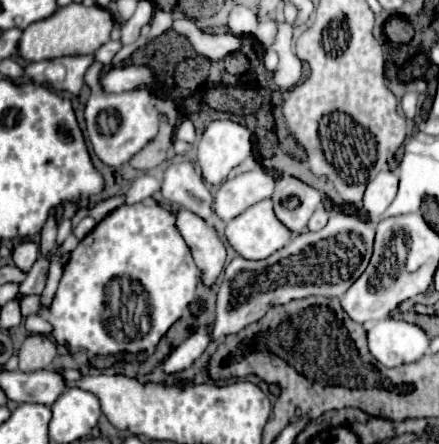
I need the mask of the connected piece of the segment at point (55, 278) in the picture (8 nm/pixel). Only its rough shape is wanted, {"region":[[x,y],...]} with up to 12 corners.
{"region":[[59,251],[51,257],[49,279],[41,299],[49,307],[51,295],[57,291],[63,267]]}

